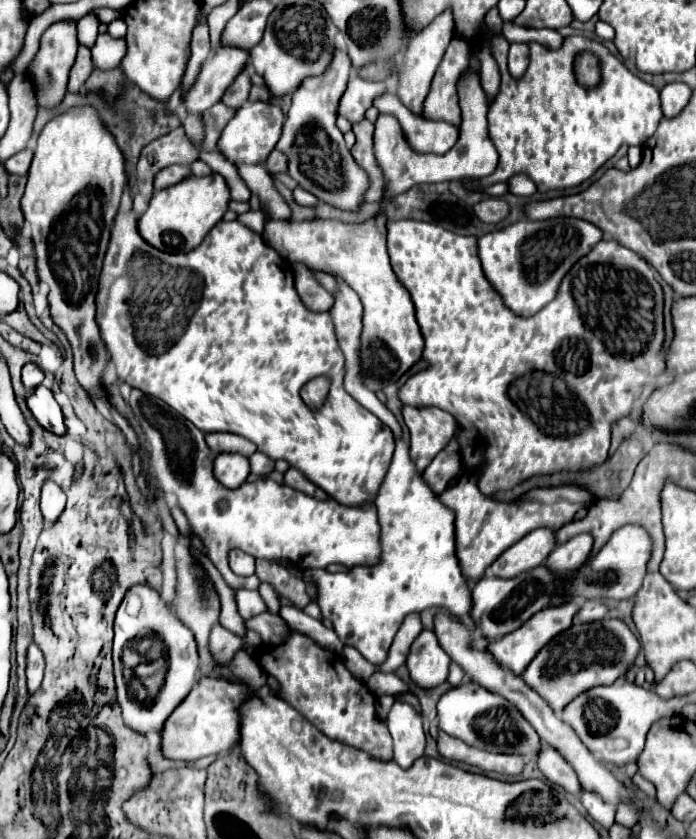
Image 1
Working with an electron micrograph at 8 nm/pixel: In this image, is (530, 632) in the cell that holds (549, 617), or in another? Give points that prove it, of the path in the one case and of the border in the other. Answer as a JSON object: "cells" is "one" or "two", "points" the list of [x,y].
{"cells":"one","points":[[540,628]]}

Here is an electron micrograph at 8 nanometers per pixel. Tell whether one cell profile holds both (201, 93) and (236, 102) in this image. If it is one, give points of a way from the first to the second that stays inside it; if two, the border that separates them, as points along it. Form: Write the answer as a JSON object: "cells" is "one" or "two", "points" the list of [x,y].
{"cells":"two","points":[[220,102],[222,96],[224,96],[225,94],[225,91],[232,85],[232,82],[240,75],[240,72],[246,70]]}

